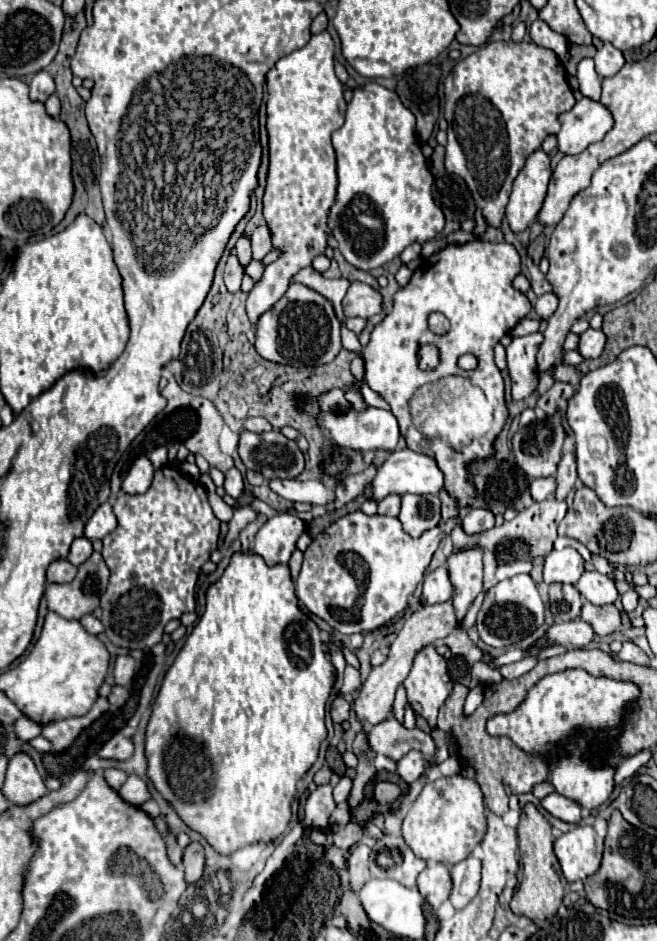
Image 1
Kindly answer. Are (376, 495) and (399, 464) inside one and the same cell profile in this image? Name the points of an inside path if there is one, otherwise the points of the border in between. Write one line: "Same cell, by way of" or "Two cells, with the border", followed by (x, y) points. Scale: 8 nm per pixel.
Same cell, by way of (385, 477)

